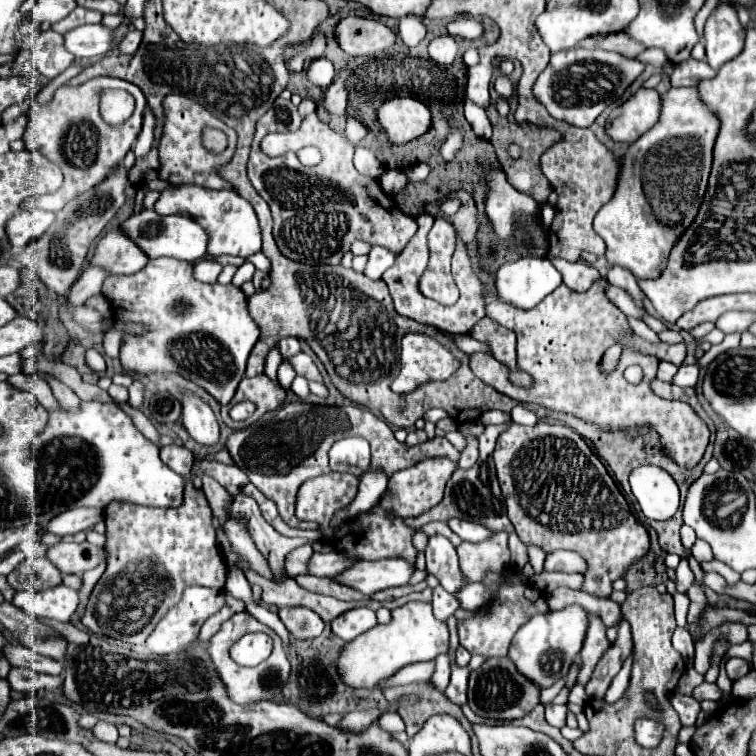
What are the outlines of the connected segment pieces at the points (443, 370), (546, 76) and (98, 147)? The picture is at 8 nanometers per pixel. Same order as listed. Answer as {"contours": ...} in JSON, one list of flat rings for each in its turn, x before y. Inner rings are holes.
{"contours":[[[408,333,402,339,402,369,390,388,398,394,412,393,428,381,444,381,458,369,458,361,432,337]],[[604,49,560,51,550,57,548,67,540,73,532,91,534,97,538,97,538,103,542,103,554,119,574,127,590,127,594,119,644,71,644,67,646,65,636,59,628,59]],[[94,77,82,85,62,85,54,91,48,103,32,103,28,113,28,125,22,137,26,149,56,163,64,175,62,187,48,197,48,203,52,203,52,211,60,209,86,189,98,185,116,165,122,163,124,155,130,151,136,135,142,129,144,109,144,93,136,85,114,77],[102,89,126,89,136,99,136,109,128,121,124,121,122,125,108,125,98,119,98,91]]]}

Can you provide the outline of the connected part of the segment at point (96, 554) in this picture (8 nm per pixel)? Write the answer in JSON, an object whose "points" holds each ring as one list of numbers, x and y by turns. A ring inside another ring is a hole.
{"points":[[60,541,60,543,56,543,54,547,48,549,46,557,64,575,70,575,70,573,82,575,84,571,94,569,100,563,104,563,108,555,106,555,104,547,92,545,88,541,84,541,84,543,64,543,64,541]]}

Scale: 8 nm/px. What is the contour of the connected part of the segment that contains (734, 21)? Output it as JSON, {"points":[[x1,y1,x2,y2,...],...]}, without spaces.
{"points":[[720,3,706,21,704,45,712,69,720,69,744,49,746,29,738,21,738,13,730,3]]}

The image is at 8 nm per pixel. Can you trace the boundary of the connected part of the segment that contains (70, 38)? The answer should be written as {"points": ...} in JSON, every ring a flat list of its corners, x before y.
{"points":[[80,25,64,33,64,47,72,55,76,55,76,59,106,55,114,47,114,43,116,39,112,37,112,29,102,25]]}

